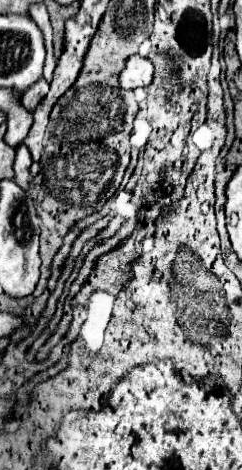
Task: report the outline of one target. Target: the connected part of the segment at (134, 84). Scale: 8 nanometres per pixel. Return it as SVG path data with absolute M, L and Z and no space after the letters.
M132 55L126 59L126 65L120 71L118 81L122 89L138 89L152 83L152 73L154 73L154 67L148 59L140 55Z

